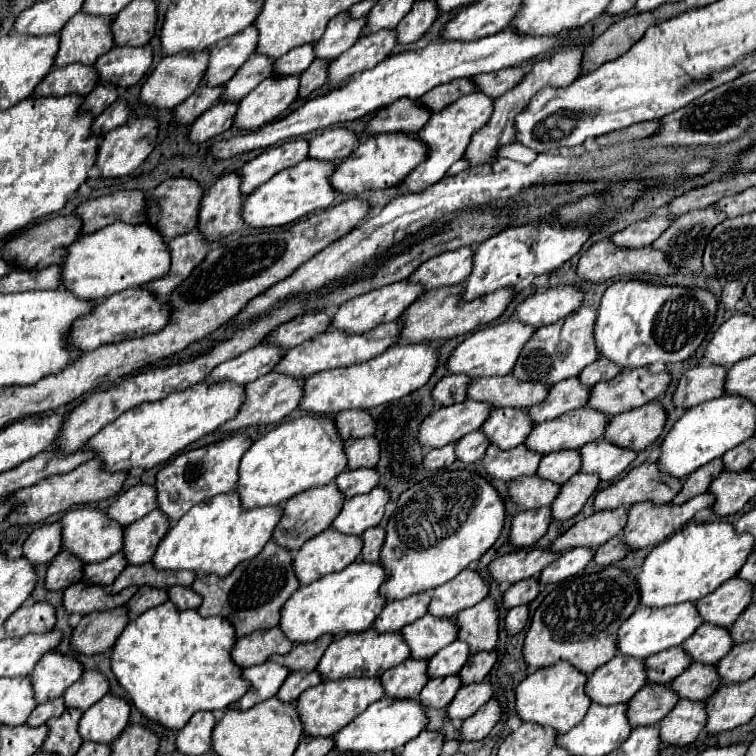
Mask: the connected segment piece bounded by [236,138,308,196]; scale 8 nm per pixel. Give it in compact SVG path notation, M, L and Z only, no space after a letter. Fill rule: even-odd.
M298 138L298 140L288 140L278 146L272 146L270 150L252 158L236 172L242 180L242 188L240 188L242 196L248 196L254 188L270 180L276 172L296 166L300 160L306 158L306 154L308 154L308 142Z

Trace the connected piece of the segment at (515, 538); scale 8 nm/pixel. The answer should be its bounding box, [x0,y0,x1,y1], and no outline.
[508,506,552,548]

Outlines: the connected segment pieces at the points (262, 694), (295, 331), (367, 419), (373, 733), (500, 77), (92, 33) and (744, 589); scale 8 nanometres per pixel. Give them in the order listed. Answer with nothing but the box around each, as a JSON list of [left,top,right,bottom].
[[232,662,290,710],[266,312,330,348],[336,410,376,440],[334,696,428,752],[472,66,524,98],[54,12,114,66],[698,576,752,628]]

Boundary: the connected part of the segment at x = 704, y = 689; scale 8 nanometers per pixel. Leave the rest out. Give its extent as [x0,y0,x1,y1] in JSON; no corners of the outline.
[672,662,722,700]

